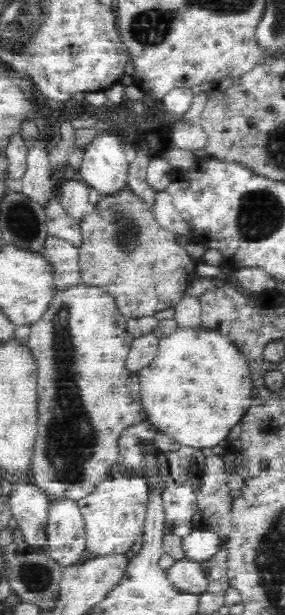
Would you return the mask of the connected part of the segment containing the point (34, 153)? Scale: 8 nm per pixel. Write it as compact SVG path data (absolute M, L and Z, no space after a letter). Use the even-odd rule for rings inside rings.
M32 137L26 147L26 169L21 175L22 193L32 201L41 203L52 194L52 184L49 179L48 140Z

